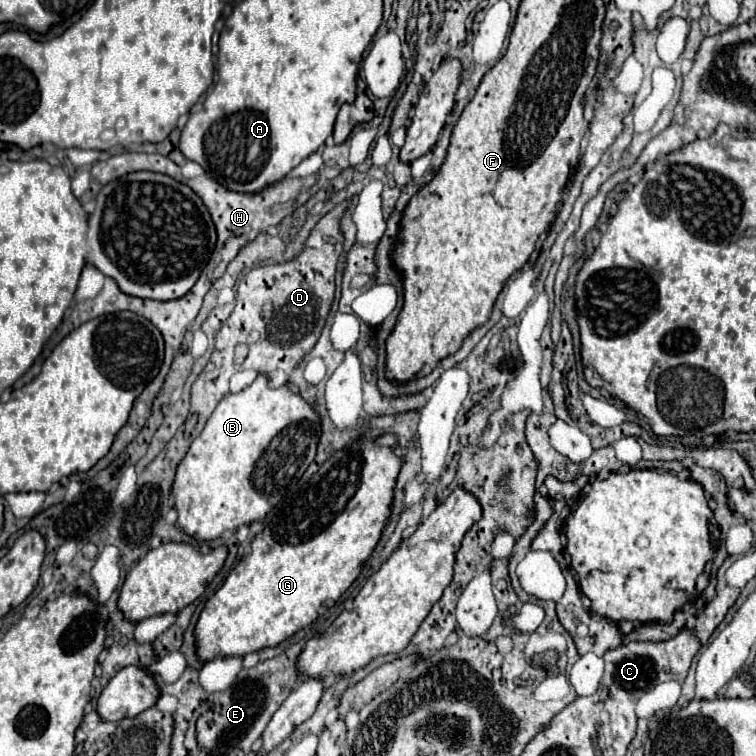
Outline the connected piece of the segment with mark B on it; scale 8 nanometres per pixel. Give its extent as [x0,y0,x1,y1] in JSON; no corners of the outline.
[172,375,320,541]

